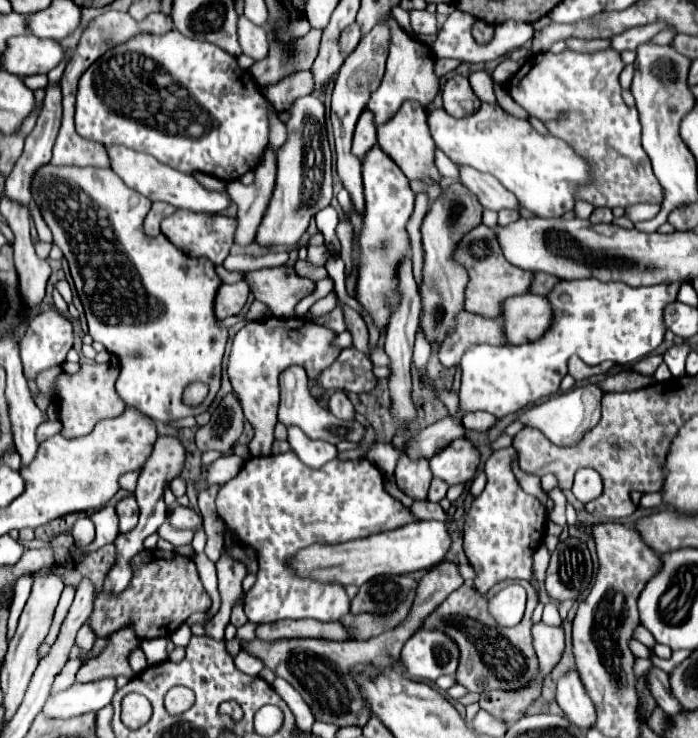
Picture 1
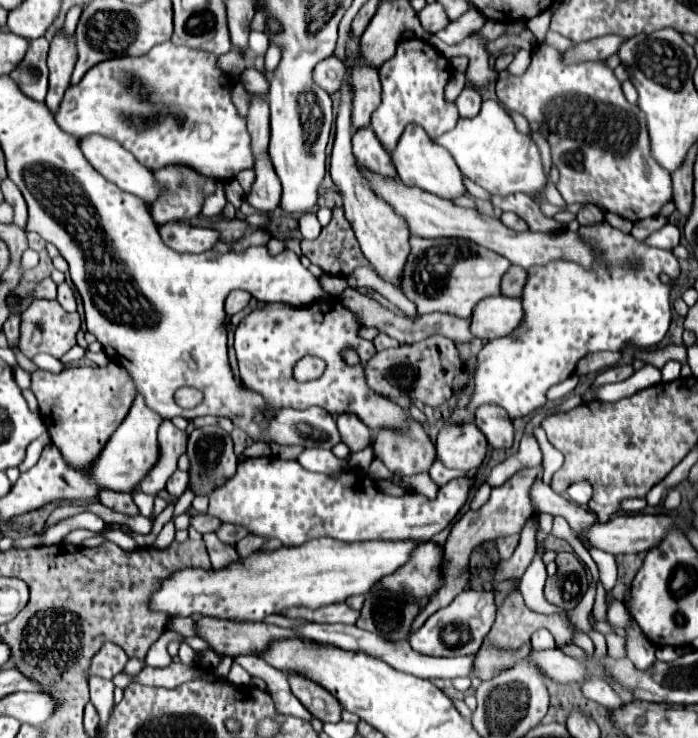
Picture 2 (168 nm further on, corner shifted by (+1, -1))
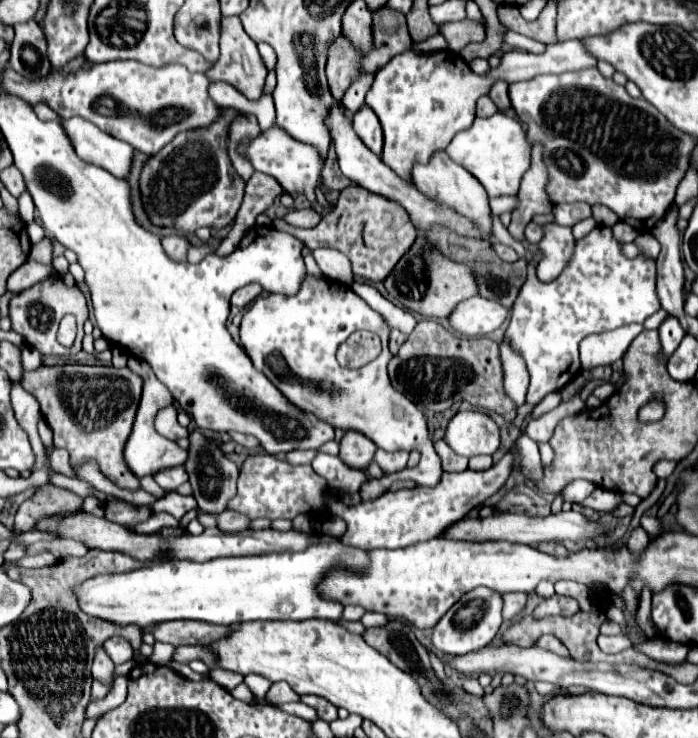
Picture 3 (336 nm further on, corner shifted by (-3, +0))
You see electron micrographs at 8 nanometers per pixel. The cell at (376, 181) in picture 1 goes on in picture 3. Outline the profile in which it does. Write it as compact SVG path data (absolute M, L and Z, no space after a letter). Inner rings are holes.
M362 105L354 113L354 131L366 143L368 149L372 149L374 153L380 155L380 151L382 151L382 127L380 127L376 113L368 105Z

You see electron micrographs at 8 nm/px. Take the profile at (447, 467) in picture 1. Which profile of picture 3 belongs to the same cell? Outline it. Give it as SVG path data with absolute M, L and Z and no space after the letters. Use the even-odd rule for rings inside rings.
M458 411L448 423L444 439L462 457L492 455L500 445L500 429L482 411Z

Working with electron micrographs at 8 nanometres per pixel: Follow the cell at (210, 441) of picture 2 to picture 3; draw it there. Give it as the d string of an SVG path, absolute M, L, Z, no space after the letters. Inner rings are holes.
M192 431L190 433L190 451L188 451L188 461L184 463L186 471L190 475L190 483L194 489L194 499L198 501L198 509L206 513L222 513L228 507L228 501L236 495L236 479L238 479L238 467L232 463L220 447L212 445L210 439L202 431Z

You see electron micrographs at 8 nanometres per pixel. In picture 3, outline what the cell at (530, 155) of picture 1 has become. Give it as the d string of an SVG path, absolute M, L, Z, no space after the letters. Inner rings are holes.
M494 113L488 119L476 117L470 129L460 131L452 139L446 153L452 161L470 171L484 185L490 197L516 195L520 179L530 167L530 143L526 141L526 133L520 121L506 113Z

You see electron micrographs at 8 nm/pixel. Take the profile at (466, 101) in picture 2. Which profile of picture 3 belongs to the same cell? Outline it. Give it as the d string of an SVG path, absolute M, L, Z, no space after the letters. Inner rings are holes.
M480 97L478 105L476 105L476 117L490 117L496 113L496 105L492 103L490 97Z

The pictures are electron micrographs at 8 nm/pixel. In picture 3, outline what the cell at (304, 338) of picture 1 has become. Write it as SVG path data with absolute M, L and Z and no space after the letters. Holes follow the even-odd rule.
M306 275L296 295L266 295L258 297L252 307L244 313L240 323L240 341L246 353L250 355L256 369L260 369L296 407L316 415L328 425L342 431L358 431L366 435L376 447L384 451L418 451L420 463L414 469L414 481L418 485L436 485L442 475L442 461L432 447L432 439L428 433L428 425L424 413L400 391L396 391L388 377L388 363L392 353L388 351L388 335L390 327L380 313L376 313L364 299L360 299L348 285L334 283L332 279L320 275ZM368 329L382 339L382 353L360 369L344 369L336 361L338 345L344 343L354 331Z

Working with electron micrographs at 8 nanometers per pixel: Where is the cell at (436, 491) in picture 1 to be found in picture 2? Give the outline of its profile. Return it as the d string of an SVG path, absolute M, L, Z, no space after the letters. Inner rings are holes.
M436 458L436 462L432 464L432 468L430 468L430 478L438 484L438 486L444 486L444 484L448 484L450 480L454 480L454 478L460 478L460 476L464 476L464 472L456 472L456 470L448 470L448 468L444 468L442 464L440 464L440 460Z

